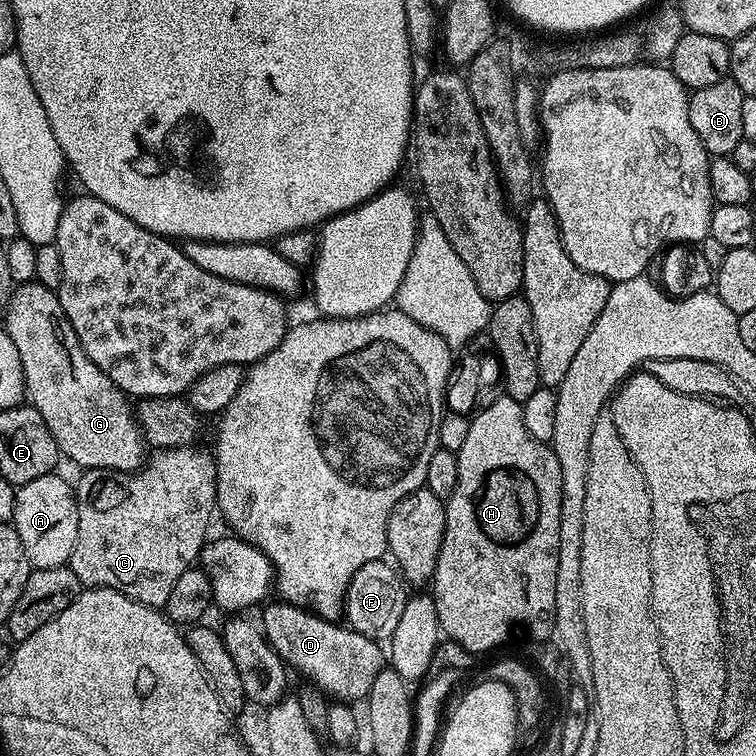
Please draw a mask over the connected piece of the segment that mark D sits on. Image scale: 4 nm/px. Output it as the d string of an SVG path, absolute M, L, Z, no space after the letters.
M268 602L258 619L268 645L293 673L301 672L307 683L336 702L357 702L367 697L374 678L386 667L386 652L377 641L352 627L333 622L296 604Z

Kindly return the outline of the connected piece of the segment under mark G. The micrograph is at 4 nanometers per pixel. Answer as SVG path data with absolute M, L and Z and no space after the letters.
M35 282L13 287L8 311L3 313L2 320L2 327L18 346L29 403L41 414L61 454L72 458L83 470L139 471L146 460L146 441L133 405L129 397L114 386L110 378L98 370L98 366L94 366L86 350L82 350L82 342L78 334L74 334L74 326L70 326L66 310L62 310L59 295L53 289Z

